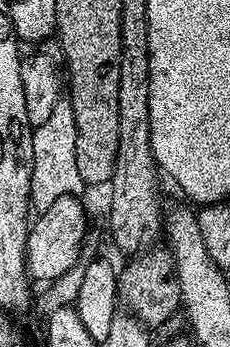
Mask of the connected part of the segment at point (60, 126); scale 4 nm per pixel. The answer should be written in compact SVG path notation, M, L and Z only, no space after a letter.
M61 98L46 122L31 133L33 142L33 178L31 179L31 207L36 213L49 210L57 198L73 196L84 191L81 174L77 174L77 126L70 99Z

